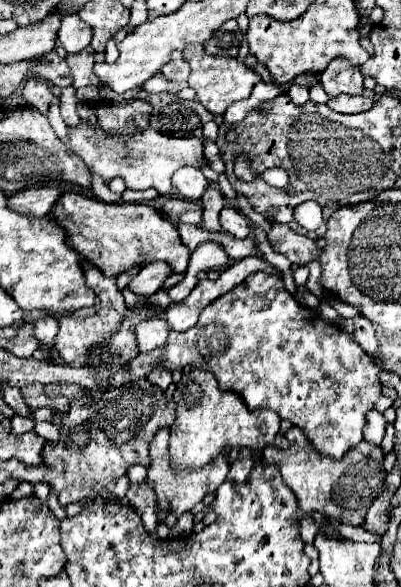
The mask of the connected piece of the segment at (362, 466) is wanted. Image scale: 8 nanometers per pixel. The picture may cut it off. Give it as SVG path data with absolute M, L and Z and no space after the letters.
M291 428L287 432L287 440L291 448L283 452L281 460L277 463L272 457L263 457L264 464L275 464L281 470L285 484L297 494L297 504L303 512L325 512L329 518L335 518L343 524L361 526L365 514L373 500L381 494L385 484L385 470L383 470L383 450L381 446L361 442L359 446L351 448L341 460L333 460L321 456L307 436L299 428Z

